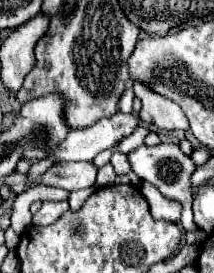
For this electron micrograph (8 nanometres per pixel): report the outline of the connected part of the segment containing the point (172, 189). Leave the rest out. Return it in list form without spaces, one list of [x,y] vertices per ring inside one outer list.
[[[159,143],[153,147],[141,145],[133,153],[129,153],[129,163],[141,181],[155,185],[161,191],[161,195],[165,195],[167,199],[175,199],[183,205],[181,223],[187,231],[193,229],[193,211],[191,211],[191,175],[195,171],[193,159],[189,155],[185,155],[179,149],[179,145],[175,145],[175,143]]]

